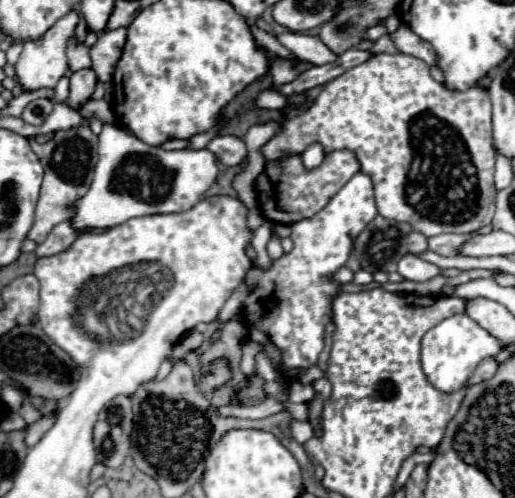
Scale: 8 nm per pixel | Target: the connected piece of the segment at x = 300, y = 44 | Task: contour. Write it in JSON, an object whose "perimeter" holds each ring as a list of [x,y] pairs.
{"perimeter":[[[280,33],[276,35],[276,39],[288,47],[298,59],[310,63],[310,65],[324,65],[324,63],[334,63],[338,57],[320,43],[318,37],[310,37],[310,35],[302,35],[302,33]]]}

